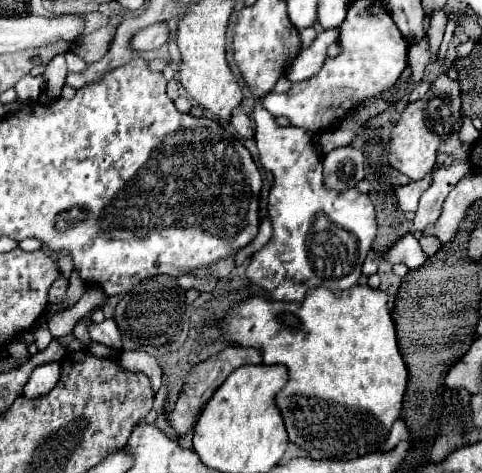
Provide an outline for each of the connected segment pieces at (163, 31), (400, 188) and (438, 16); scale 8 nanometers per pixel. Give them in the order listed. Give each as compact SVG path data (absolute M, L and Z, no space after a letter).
M165 23L149 25L149 27L143 27L143 29L133 33L131 49L135 49L135 51L151 51L151 49L157 49L157 47L165 45L169 41L169 37L171 37L171 33L169 33L169 27Z
M425 175L419 181L409 181L407 185L395 185L395 197L401 211L415 211L421 193L431 185L431 175Z
M445 11L433 13L431 23L427 27L427 39L429 39L429 53L431 55L439 53L439 47L441 47L441 41L443 41L443 33L445 33L445 25L447 25Z

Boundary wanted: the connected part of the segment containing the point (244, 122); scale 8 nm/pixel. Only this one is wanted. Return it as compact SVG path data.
M235 109L233 115L231 115L231 125L239 131L241 137L249 139L253 137L253 127L251 127L251 119L241 111L241 109Z

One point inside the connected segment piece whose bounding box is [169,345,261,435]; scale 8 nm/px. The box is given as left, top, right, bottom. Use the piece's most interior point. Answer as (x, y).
(203, 380)

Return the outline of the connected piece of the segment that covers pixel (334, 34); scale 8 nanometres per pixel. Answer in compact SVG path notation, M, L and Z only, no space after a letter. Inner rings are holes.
M329 29L329 31L321 31L315 39L315 43L307 49L303 49L297 59L293 61L293 67L289 69L291 73L287 73L289 81L307 81L313 77L315 71L319 71L319 67L323 67L323 61L327 59L327 49L331 43L335 43L339 37L339 29Z

